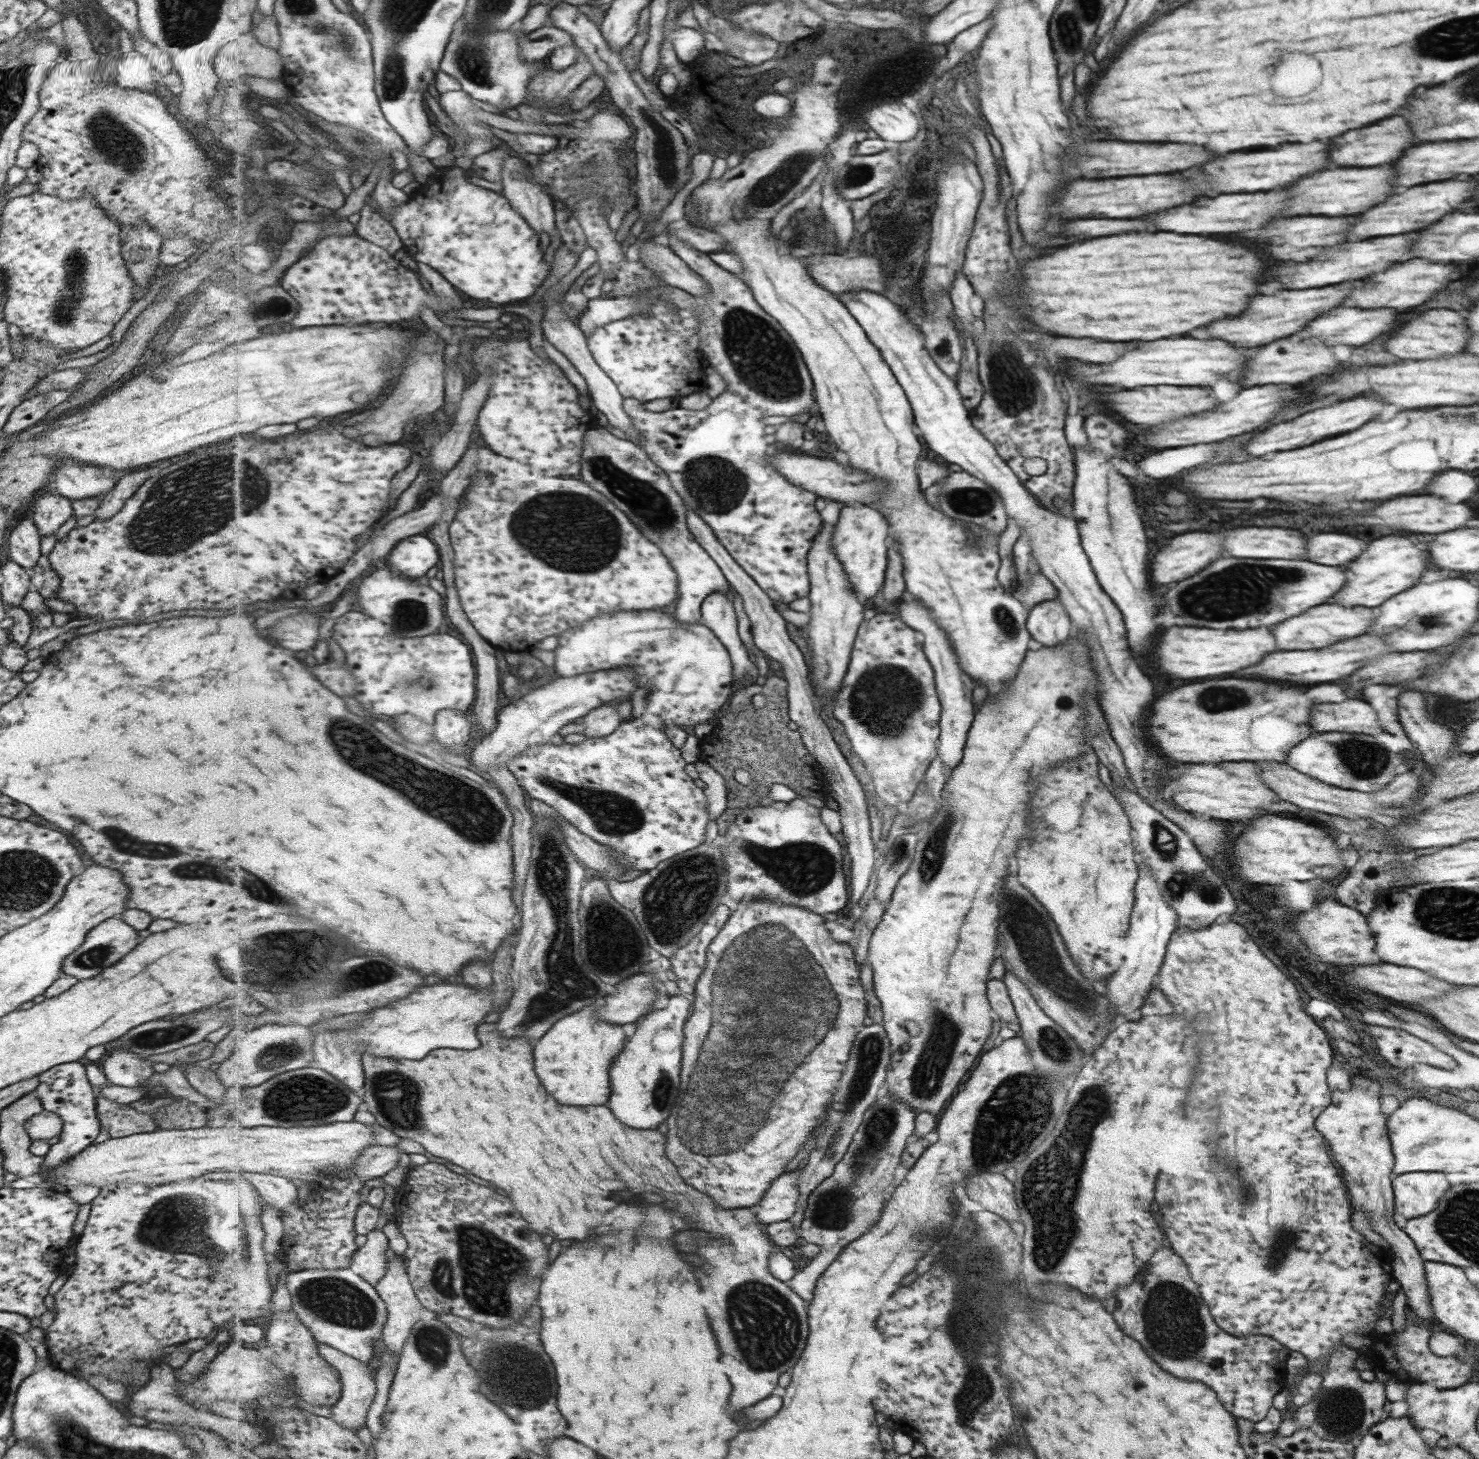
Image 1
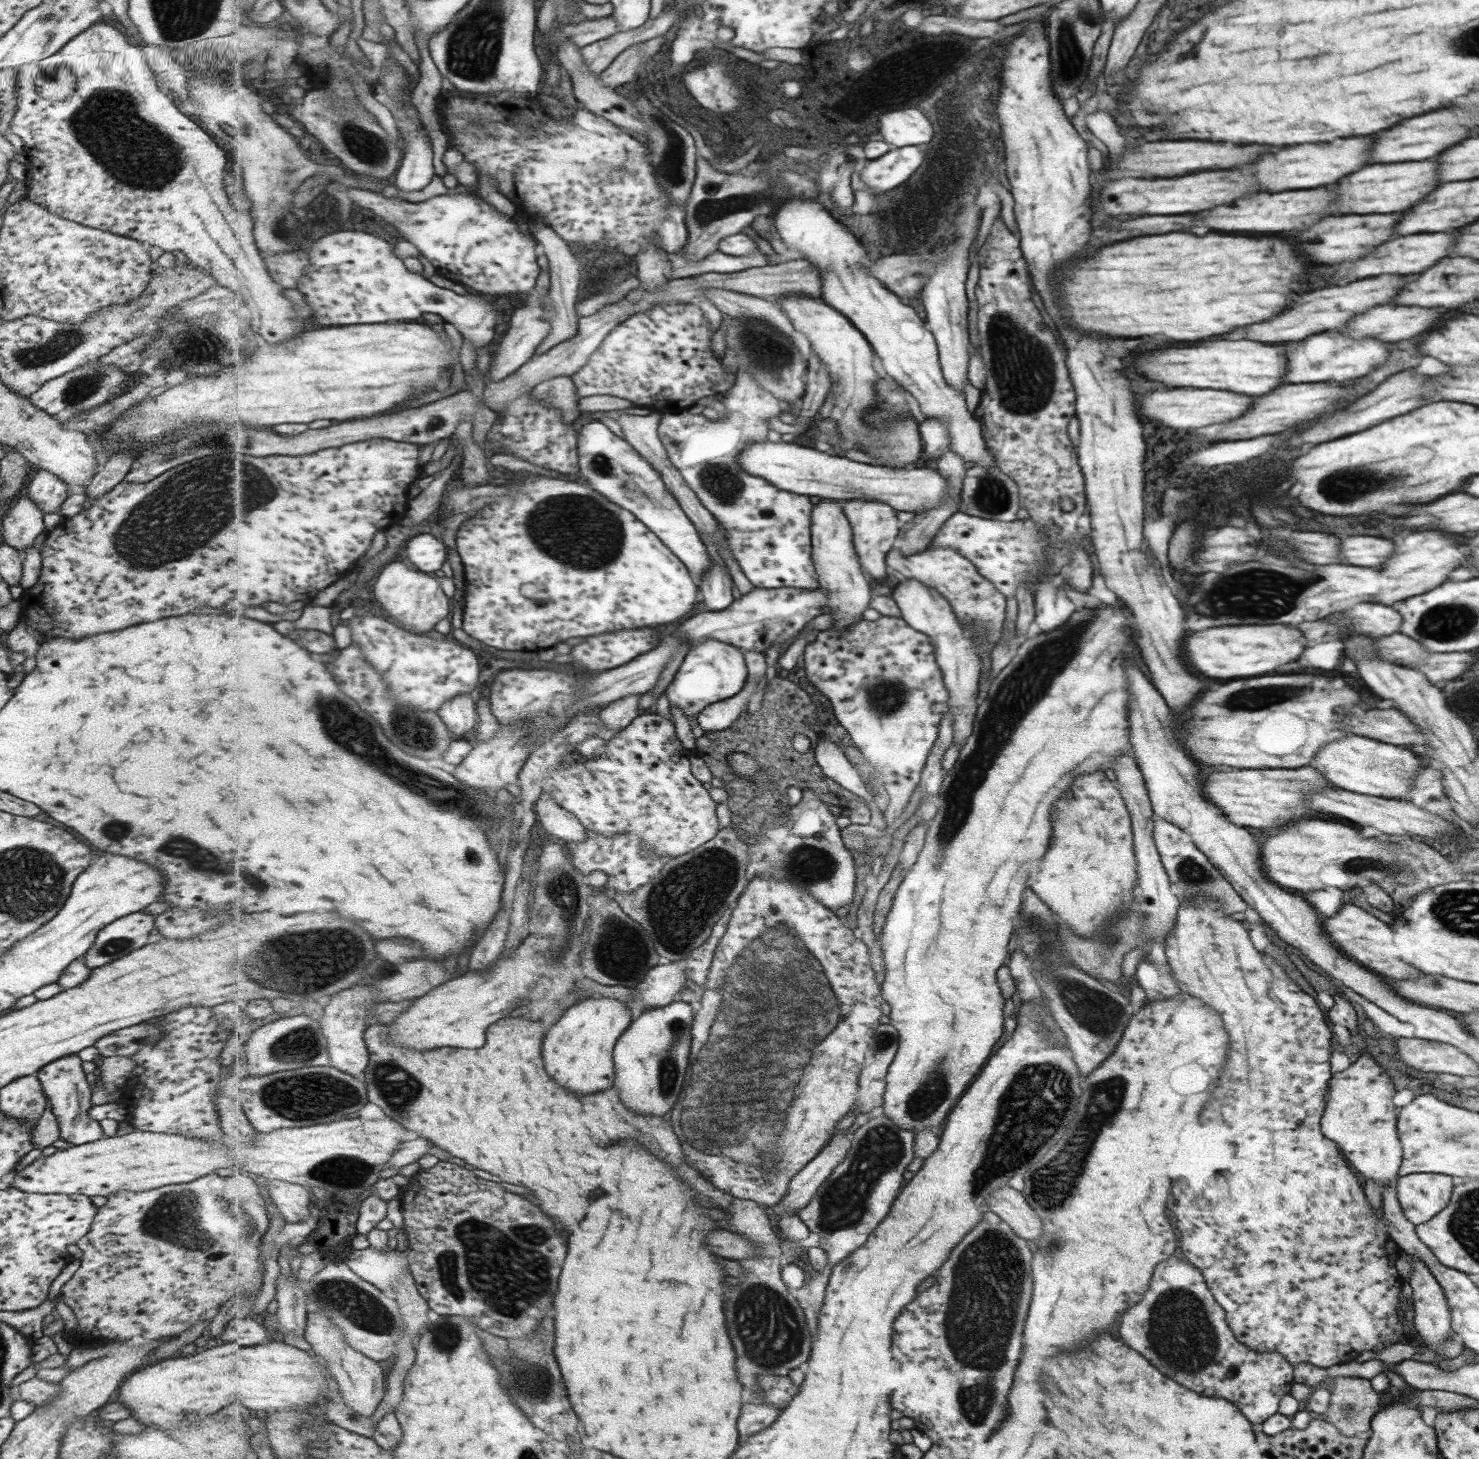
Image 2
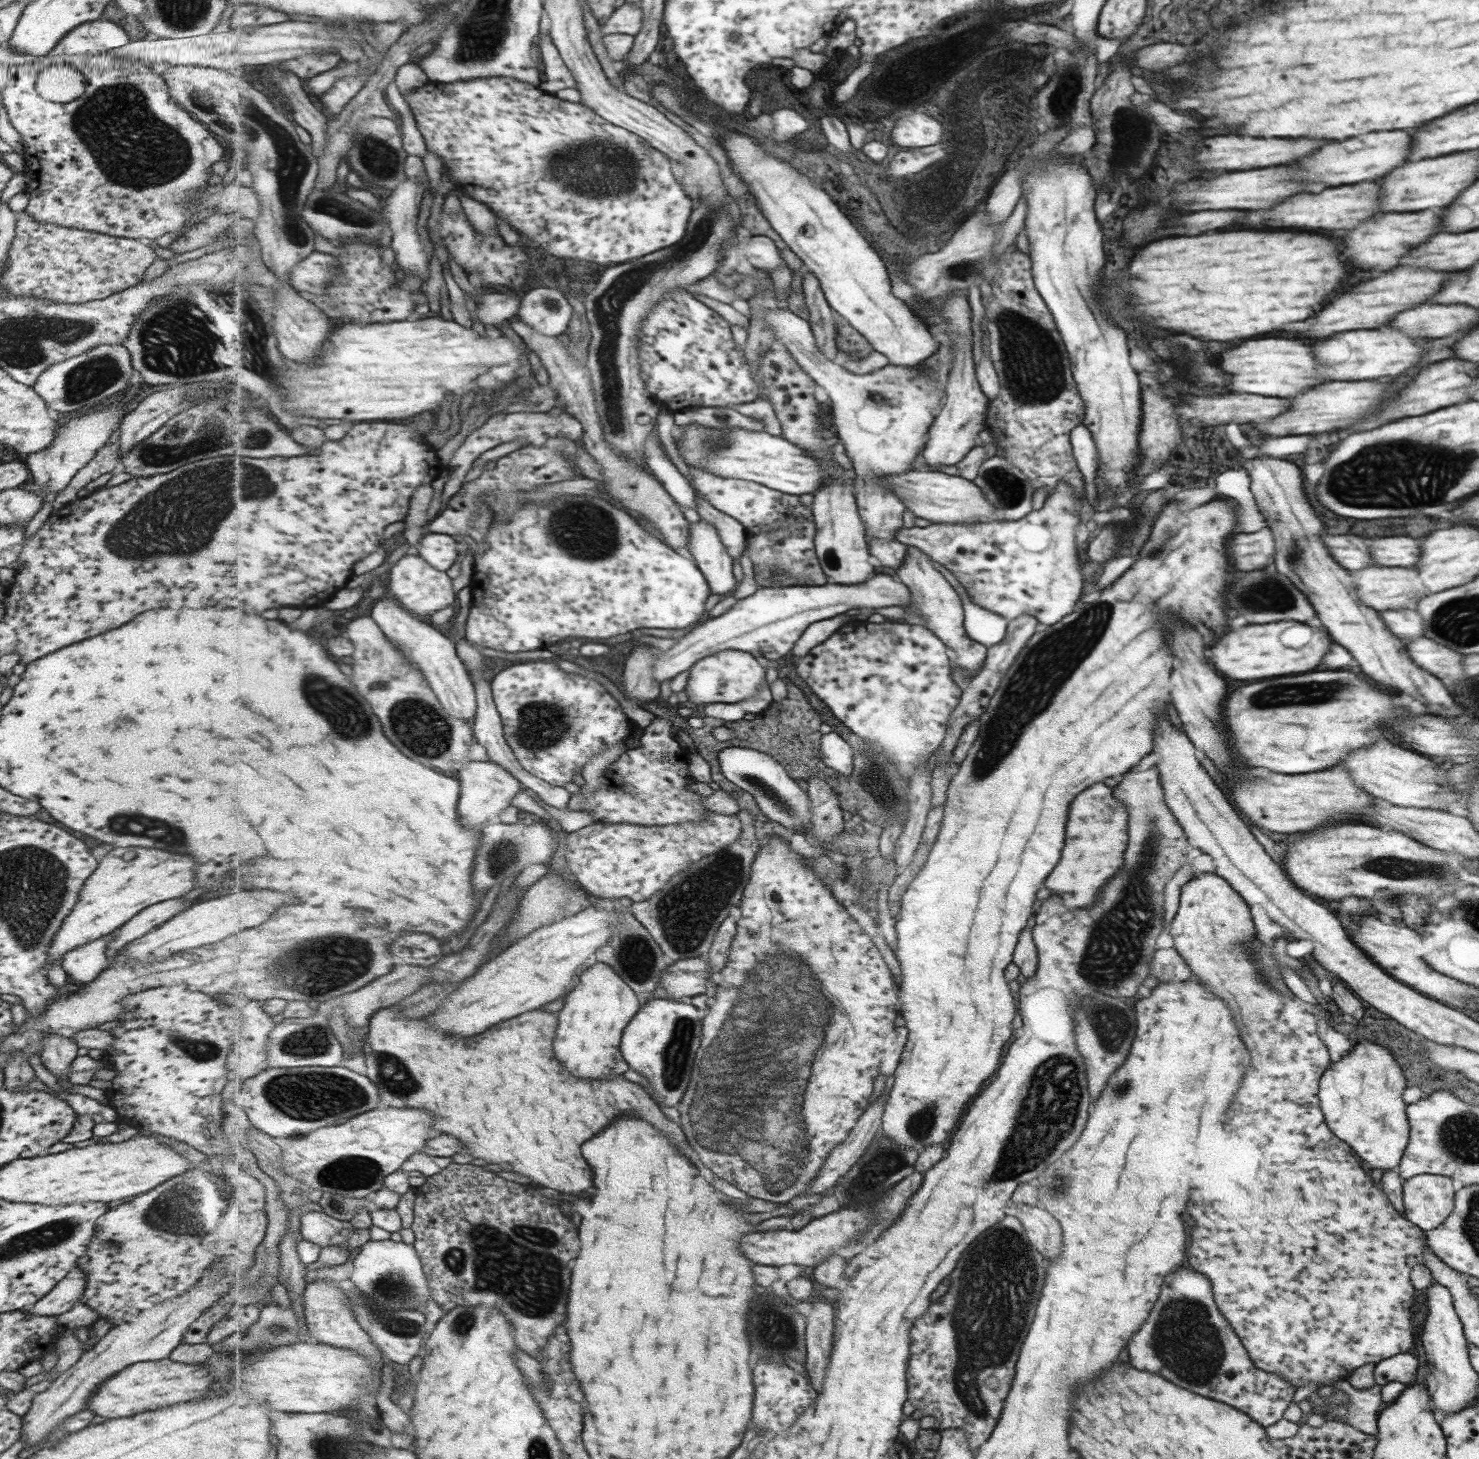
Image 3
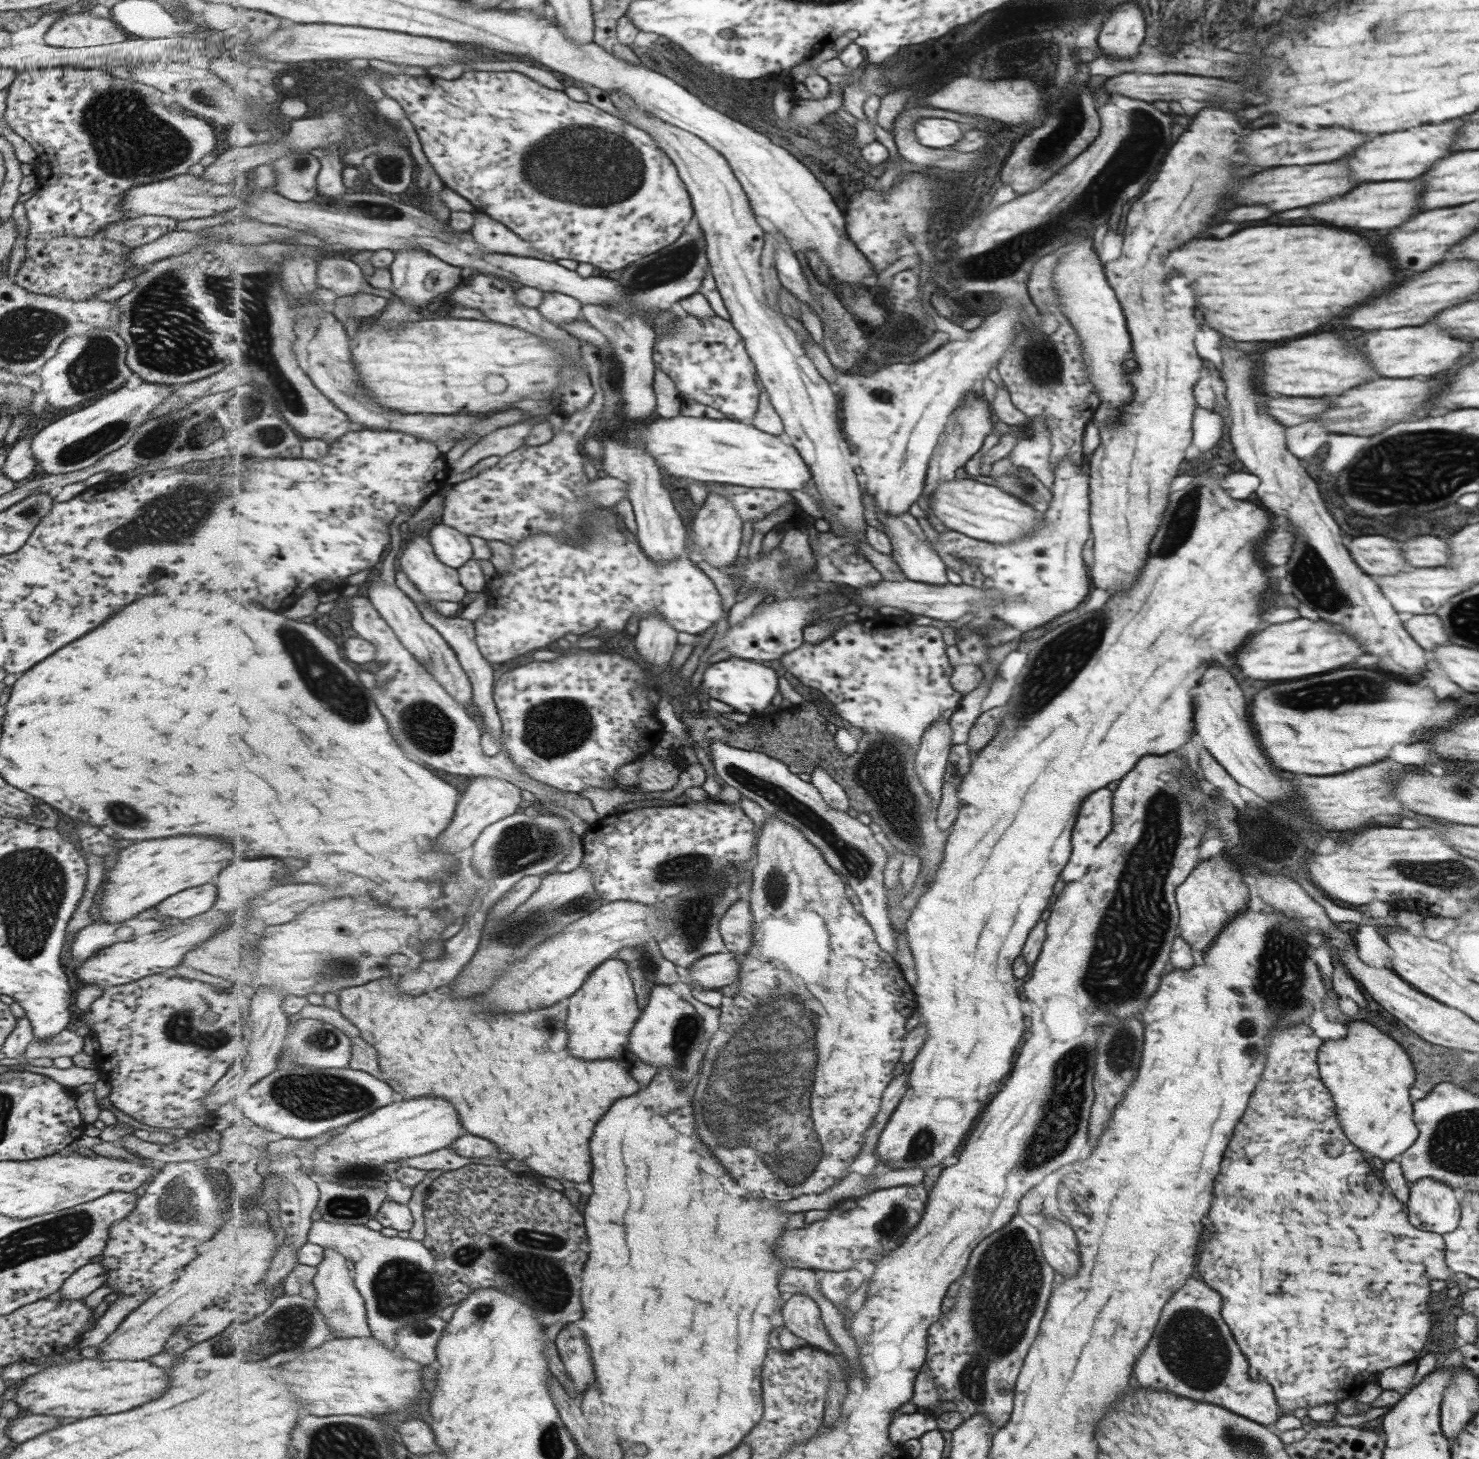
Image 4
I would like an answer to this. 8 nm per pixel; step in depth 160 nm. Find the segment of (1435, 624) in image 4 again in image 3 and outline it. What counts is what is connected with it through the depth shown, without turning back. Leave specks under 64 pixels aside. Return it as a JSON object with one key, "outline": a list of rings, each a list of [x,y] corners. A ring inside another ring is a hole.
{"outline":[[[1398,608],[1381,612],[1384,625],[1402,640],[1415,640],[1424,636],[1422,618],[1419,613],[1411,609]]]}

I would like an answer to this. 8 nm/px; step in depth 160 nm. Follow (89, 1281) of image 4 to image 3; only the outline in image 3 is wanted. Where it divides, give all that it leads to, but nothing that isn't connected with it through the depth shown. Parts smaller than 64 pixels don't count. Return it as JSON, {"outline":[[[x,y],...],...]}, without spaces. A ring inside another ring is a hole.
{"outline":[[[77,1266],[65,1275],[45,1296],[25,1308],[26,1313],[39,1316],[57,1316],[67,1312],[81,1298],[86,1275]]]}

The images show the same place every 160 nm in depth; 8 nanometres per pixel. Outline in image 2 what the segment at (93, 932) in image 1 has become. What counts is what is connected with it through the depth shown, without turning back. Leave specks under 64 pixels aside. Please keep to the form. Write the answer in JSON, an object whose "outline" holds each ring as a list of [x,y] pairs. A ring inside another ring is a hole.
{"outline":[[[137,911],[106,924],[81,956],[89,970],[99,968],[128,952],[141,948],[153,937],[153,915]]]}

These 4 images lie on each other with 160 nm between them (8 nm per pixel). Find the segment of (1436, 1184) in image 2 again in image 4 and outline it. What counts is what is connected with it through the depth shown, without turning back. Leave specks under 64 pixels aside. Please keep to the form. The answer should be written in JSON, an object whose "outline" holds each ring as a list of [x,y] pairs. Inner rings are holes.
{"outline":[[[1427,1177],[1415,1180],[1408,1188],[1408,1200],[1405,1206],[1409,1210],[1409,1221],[1421,1231],[1443,1235],[1447,1232],[1453,1232],[1459,1223],[1459,1204],[1453,1196],[1451,1187],[1443,1184],[1442,1181]]]}

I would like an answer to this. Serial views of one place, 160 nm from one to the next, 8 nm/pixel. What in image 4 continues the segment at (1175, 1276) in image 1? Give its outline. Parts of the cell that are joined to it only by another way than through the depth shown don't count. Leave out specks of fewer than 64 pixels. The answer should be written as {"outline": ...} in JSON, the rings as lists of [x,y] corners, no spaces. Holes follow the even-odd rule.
{"outline":[[[1189,1278],[1189,1284],[1179,1288],[1173,1294],[1173,1300],[1165,1304],[1165,1312],[1161,1312],[1161,1328],[1157,1328],[1153,1340],[1149,1339],[1149,1348],[1141,1352],[1133,1376],[1141,1388],[1165,1388],[1177,1392],[1177,1396],[1220,1405],[1237,1416],[1248,1417],[1268,1427],[1285,1412],[1277,1403],[1272,1385],[1247,1376],[1247,1361],[1219,1316],[1219,1308],[1219,1294],[1203,1282]]]}

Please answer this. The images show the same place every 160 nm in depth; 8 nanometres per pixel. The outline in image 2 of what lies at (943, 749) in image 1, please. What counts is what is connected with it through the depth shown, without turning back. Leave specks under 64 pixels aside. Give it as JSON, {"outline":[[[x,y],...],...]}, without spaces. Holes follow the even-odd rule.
{"outline":[[[905,579],[894,586],[892,592],[895,592],[900,617],[917,632],[925,633],[931,641],[935,662],[941,671],[943,684],[950,696],[948,711],[951,712],[951,728],[953,728],[951,744],[957,744],[961,748],[971,734],[971,726],[975,726],[973,714],[978,707],[975,706],[975,688],[977,688],[977,678],[979,678],[979,672],[977,672],[979,656],[973,648],[973,640],[961,628],[947,599],[944,599],[934,588],[925,586],[915,579]]]}

